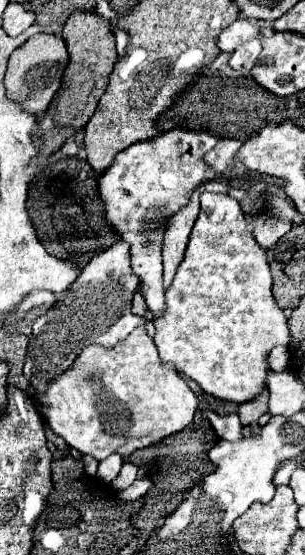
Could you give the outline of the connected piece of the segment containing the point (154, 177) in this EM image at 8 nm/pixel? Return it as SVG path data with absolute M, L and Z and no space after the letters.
M169 130L163 136L151 138L149 142L131 144L121 156L115 158L111 168L99 180L101 198L105 202L105 216L131 244L131 264L133 272L147 286L143 298L149 310L157 316L165 308L163 298L163 266L161 266L161 242L163 230L169 216L181 210L189 194L207 180L209 166L203 162L203 154L217 144L217 138L209 132L191 132L191 130Z

